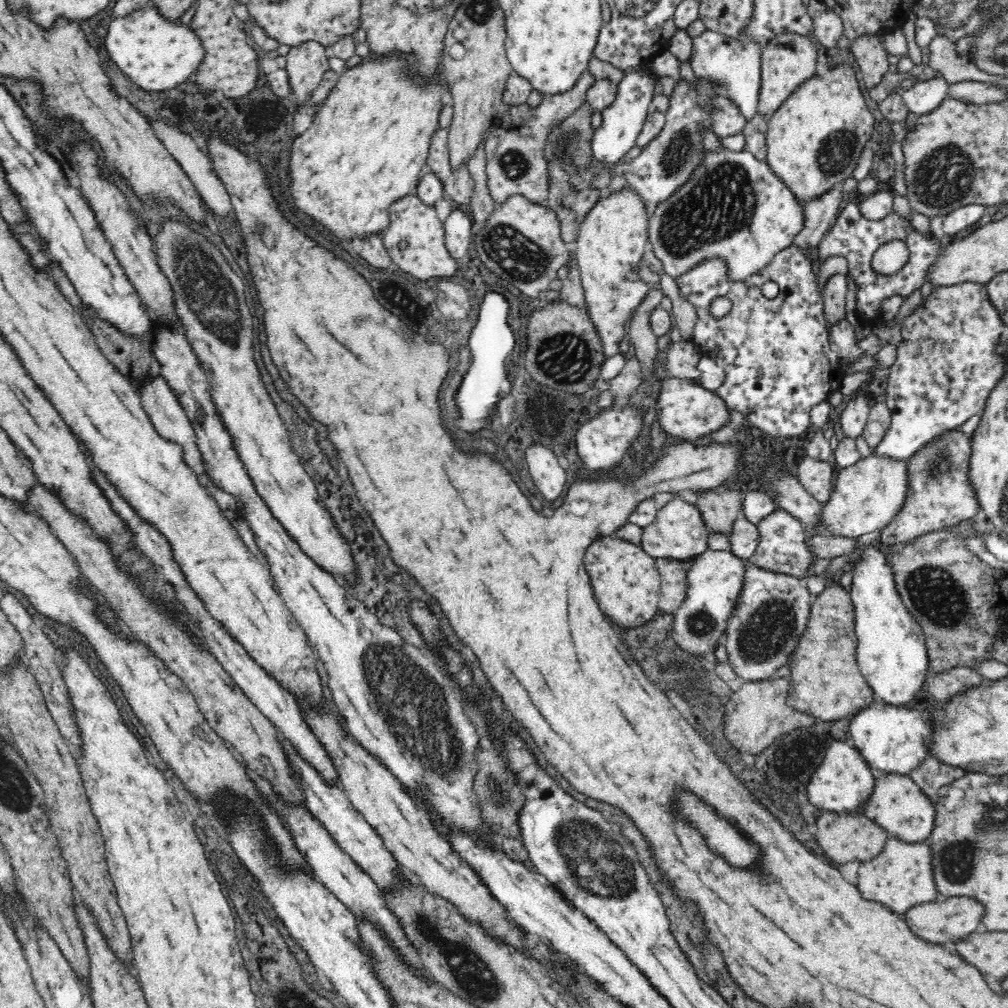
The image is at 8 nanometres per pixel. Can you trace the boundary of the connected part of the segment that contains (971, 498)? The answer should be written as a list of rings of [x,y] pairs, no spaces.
[[[961,430],[944,432],[907,459],[908,496],[895,520],[882,530],[880,536],[883,545],[908,543],[919,536],[942,531],[981,516],[977,494],[968,476],[972,452],[970,440],[971,437]]]

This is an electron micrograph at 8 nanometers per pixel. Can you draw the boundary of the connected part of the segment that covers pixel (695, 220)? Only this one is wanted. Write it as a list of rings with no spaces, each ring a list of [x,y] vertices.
[[[726,147],[719,149],[707,152],[702,164],[694,169],[685,184],[663,200],[649,218],[649,249],[655,258],[661,260],[665,273],[674,278],[686,274],[705,260],[721,259],[727,268],[727,278],[733,282],[744,282],[792,245],[794,237],[802,230],[802,202],[774,174],[766,161],[757,160],[745,149],[741,152],[732,152]]]

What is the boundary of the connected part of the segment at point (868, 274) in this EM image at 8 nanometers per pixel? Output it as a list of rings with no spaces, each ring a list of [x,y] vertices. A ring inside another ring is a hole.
[[[852,199],[847,200],[846,204],[844,203],[844,208],[838,213],[835,223],[819,242],[818,258],[819,260],[826,260],[830,256],[846,258],[849,264],[849,274],[858,288],[855,314],[863,326],[871,329],[874,323],[881,322],[879,310],[884,300],[896,295],[906,298],[921,288],[926,280],[926,272],[928,272],[930,264],[937,259],[942,248],[940,239],[934,237],[932,233],[930,237],[925,237],[924,234],[914,229],[908,220],[898,216],[895,212],[890,212],[882,220],[868,220],[862,216],[858,204],[856,200]],[[893,240],[902,240],[909,244],[910,258],[898,272],[880,274],[872,268],[874,253],[882,244]]]

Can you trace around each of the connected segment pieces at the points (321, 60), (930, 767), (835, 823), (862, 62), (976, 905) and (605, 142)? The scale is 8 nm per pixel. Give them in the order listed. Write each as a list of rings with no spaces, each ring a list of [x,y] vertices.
[[[314,40],[291,48],[286,56],[287,74],[292,88],[292,101],[303,104],[308,95],[318,88],[329,69],[328,49]]]
[[[928,755],[928,758],[909,774],[912,780],[916,780],[922,792],[933,799],[936,798],[939,788],[965,775],[963,768],[950,766],[932,755]]]
[[[823,811],[817,820],[816,826],[818,830],[814,832],[815,838],[822,847],[824,854],[826,854],[826,858],[835,866],[846,862],[854,862],[854,860],[863,863],[873,859],[882,852],[886,841],[890,837],[884,827],[874,823],[872,819],[866,817],[862,812],[850,814]]]
[[[865,35],[856,38],[850,49],[858,63],[866,88],[868,90],[875,88],[888,73],[888,66],[892,61],[880,41],[880,35]]]
[[[958,896],[958,898],[941,898],[934,902],[913,906],[905,914],[906,924],[914,931],[914,935],[948,948],[964,936],[976,931],[982,922],[982,916],[986,914],[986,910],[982,908],[982,904],[978,900],[972,900],[968,896]]]
[[[640,66],[638,67],[638,70],[635,68],[632,68],[631,70],[627,70],[627,76],[623,78],[622,83],[617,86],[618,88],[618,95],[616,95],[616,100],[610,104],[608,108],[604,108],[604,110],[601,111],[602,115],[602,123],[601,126],[596,128],[594,130],[594,136],[592,136],[592,144],[591,144],[591,152],[593,153],[593,157],[596,158],[597,161],[600,162],[600,164],[606,164],[606,165],[616,165],[617,163],[620,164],[623,162],[624,158],[627,156],[628,152],[630,151],[630,148],[632,148],[634,145],[636,145],[636,138],[638,134],[640,134],[640,131],[642,130],[642,126],[644,125],[648,112],[651,111],[651,108],[649,104],[651,103],[654,92],[654,86],[653,80],[648,77],[647,74],[637,73],[636,71],[639,71]]]

